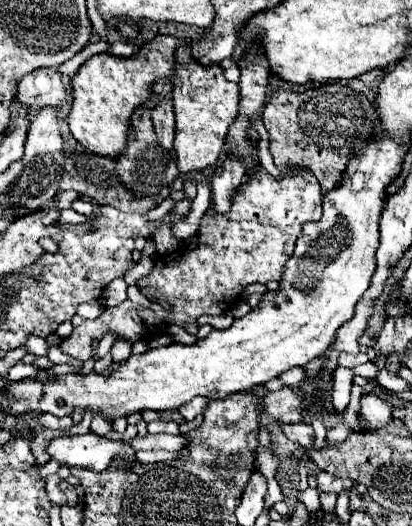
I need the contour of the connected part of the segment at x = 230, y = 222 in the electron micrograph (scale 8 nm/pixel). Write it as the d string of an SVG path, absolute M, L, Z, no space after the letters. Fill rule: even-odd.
M259 168L257 176L251 182L241 184L241 188L237 190L237 194L233 198L233 206L227 214L221 214L219 218L207 218L207 216L201 218L201 228L197 234L201 244L195 250L179 250L179 252L173 252L173 254L167 254L167 256L155 260L153 270L147 276L143 276L141 280L137 280L137 288L151 302L149 308L135 306L127 300L115 308L105 308L103 314L93 320L73 316L73 320L71 320L73 332L71 332L71 336L61 340L59 348L63 352L67 352L69 356L85 362L93 356L93 344L99 342L105 334L115 334L117 340L139 342L139 340L149 340L153 334L167 332L167 328L171 324L179 324L183 328L193 328L197 318L203 314L209 314L209 316L225 314L229 310L229 298L233 304L245 286L255 284L255 282L265 284L269 280L281 278L285 262L293 254L295 240L301 234L303 224L321 218L321 200L323 198L319 194L319 184L313 178L313 174L305 174L305 172L289 174L289 176L283 174L281 180L275 180L263 168ZM161 302L167 302L169 308L163 308Z

